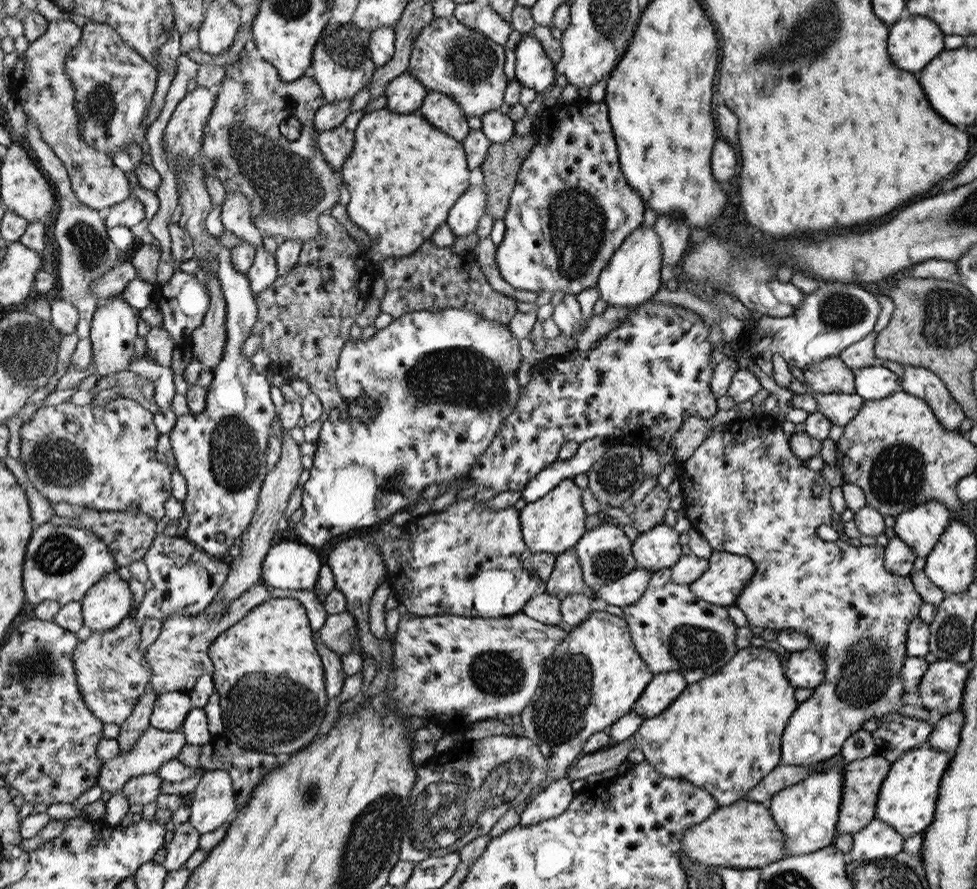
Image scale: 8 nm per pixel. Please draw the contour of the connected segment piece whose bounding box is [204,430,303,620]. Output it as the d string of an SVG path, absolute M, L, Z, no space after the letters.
M284 430L284 436L281 440L281 455L268 476L265 476L264 484L262 484L262 492L259 492L259 499L256 512L246 528L241 534L240 547L241 551L233 561L228 563L229 574L224 581L219 594L215 596L214 601L205 608L204 612L212 619L217 619L223 615L225 608L231 605L232 600L236 600L240 595L244 594L251 586L261 583L262 563L266 553L271 549L272 537L277 530L278 520L284 516L284 510L288 504L288 499L292 490L296 488L300 474L302 474L302 463L299 444L296 443L287 430Z

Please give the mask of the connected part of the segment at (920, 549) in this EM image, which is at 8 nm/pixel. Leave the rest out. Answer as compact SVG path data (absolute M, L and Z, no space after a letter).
M928 500L895 516L893 534L911 546L916 557L927 557L953 517L941 502Z

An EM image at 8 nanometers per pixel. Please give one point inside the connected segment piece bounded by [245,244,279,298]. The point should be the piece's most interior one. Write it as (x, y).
(263, 272)

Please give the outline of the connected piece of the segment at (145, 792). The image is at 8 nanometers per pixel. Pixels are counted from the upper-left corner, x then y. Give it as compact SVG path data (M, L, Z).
M144 774L128 780L120 792L128 799L133 810L141 809L157 800L163 782L158 774Z

